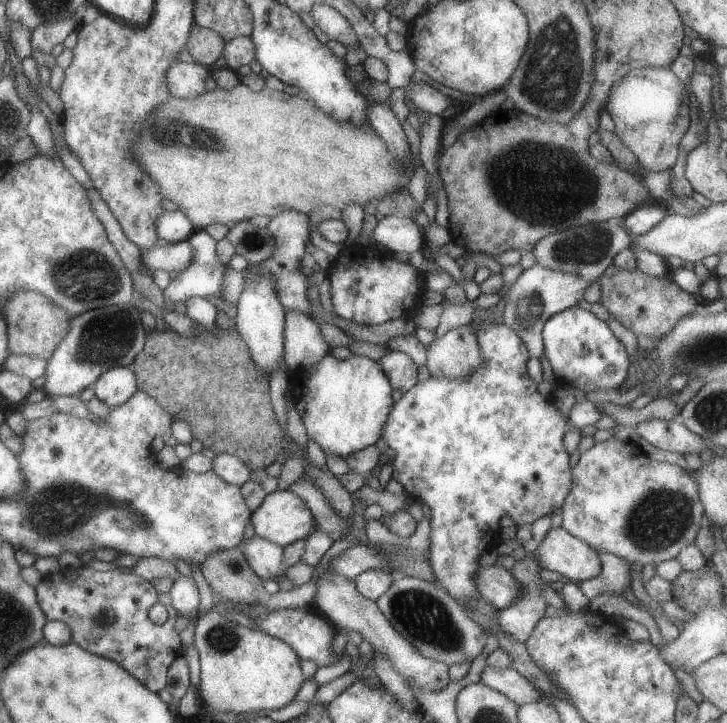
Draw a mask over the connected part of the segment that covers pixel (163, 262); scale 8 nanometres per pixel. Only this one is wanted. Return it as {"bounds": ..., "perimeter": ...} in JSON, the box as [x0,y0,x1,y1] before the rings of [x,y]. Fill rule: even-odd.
{"bounds":[141,240,194,272],"perimeter":[[[188,240],[166,244],[166,246],[152,246],[141,250],[141,262],[144,262],[150,270],[163,269],[165,271],[175,270],[184,272],[190,266],[194,258],[194,248]]]}

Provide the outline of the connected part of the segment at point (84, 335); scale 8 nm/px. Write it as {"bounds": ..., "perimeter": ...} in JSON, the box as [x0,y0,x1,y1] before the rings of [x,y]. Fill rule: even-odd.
{"bounds":[44,303,145,396],"perimeter":[[[131,303],[121,304],[120,307],[110,305],[94,309],[80,316],[75,316],[70,324],[70,330],[60,346],[56,348],[52,358],[48,361],[46,370],[46,384],[44,392],[50,396],[76,396],[84,388],[94,384],[103,372],[108,372],[116,367],[132,366],[137,356],[145,348],[145,329],[141,320],[142,313]]]}

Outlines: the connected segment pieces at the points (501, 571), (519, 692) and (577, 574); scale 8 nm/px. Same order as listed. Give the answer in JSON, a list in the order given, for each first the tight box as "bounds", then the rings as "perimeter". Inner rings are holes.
[{"bounds":[474,562,522,609],"perimeter":[[[498,562],[492,566],[480,565],[474,582],[480,596],[497,609],[508,608],[520,596],[522,588],[522,584],[516,582],[511,570],[505,569]]]},{"bounds":[480,666,545,705],"perimeter":[[[486,666],[482,670],[480,682],[502,692],[518,705],[545,700],[537,686],[515,668],[502,670],[498,667]]]},{"bounds":[530,526,602,582],"perimeter":[[[562,526],[552,527],[542,542],[532,545],[530,549],[542,568],[558,572],[568,580],[578,580],[578,582],[590,580],[597,577],[602,570],[602,562],[598,558],[596,549],[586,544],[584,540],[572,536],[570,532],[566,532]]]}]

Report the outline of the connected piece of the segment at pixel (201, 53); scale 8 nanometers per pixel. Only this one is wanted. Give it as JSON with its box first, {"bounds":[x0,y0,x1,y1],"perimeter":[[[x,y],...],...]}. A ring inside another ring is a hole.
{"bounds":[187,23,225,69],"perimeter":[[[194,23],[187,51],[197,63],[212,69],[216,60],[223,55],[225,46],[225,40],[218,33]]]}

